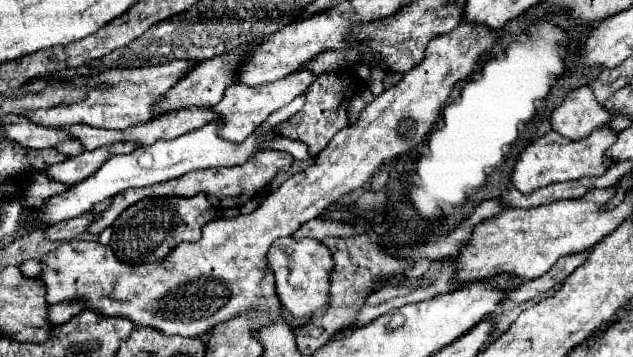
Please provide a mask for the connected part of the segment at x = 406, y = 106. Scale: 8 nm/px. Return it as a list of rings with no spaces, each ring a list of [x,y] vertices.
[[[460,24],[450,34],[434,38],[428,44],[426,56],[422,64],[414,70],[406,72],[402,82],[390,90],[384,90],[372,104],[364,108],[360,120],[344,130],[340,130],[332,142],[316,156],[314,164],[306,170],[298,172],[296,176],[288,178],[280,188],[268,192],[264,202],[252,214],[238,214],[234,218],[216,218],[210,220],[202,228],[202,238],[198,242],[182,242],[178,244],[162,262],[130,266],[120,262],[110,246],[102,246],[100,242],[62,242],[52,252],[48,252],[42,262],[42,272],[38,278],[46,282],[46,302],[58,304],[66,300],[80,300],[84,302],[86,310],[96,310],[102,316],[120,316],[128,318],[134,326],[150,326],[166,336],[202,336],[218,322],[232,318],[236,314],[248,310],[272,310],[280,308],[278,298],[274,296],[274,274],[268,268],[266,252],[276,238],[292,236],[302,224],[320,216],[320,212],[332,204],[336,204],[344,194],[354,188],[360,188],[364,182],[372,178],[376,170],[380,170],[386,162],[394,156],[408,152],[416,144],[420,144],[428,132],[432,130],[434,122],[438,120],[440,112],[446,106],[446,100],[452,92],[452,86],[458,80],[470,76],[476,60],[492,48],[492,44],[500,38],[500,32],[486,30],[478,26]]]

